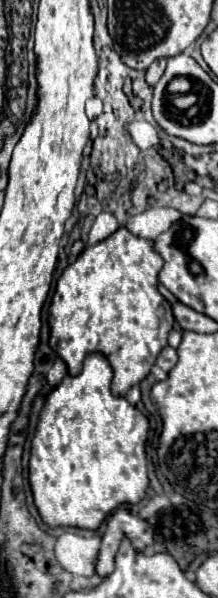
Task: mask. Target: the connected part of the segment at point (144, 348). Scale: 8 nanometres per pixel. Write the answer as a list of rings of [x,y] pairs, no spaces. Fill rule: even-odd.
[[[121,226],[109,238],[87,246],[73,264],[69,264],[59,282],[51,302],[51,348],[65,360],[69,374],[81,372],[83,358],[89,352],[103,352],[113,368],[113,392],[125,396],[127,390],[139,384],[153,368],[159,352],[167,346],[167,336],[173,330],[175,318],[169,302],[159,292],[159,272],[163,258],[155,250],[153,240],[135,236],[127,226]]]

